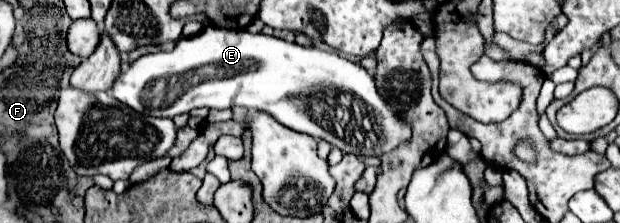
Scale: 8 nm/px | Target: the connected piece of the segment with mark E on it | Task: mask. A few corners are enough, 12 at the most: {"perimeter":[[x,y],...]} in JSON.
{"perimeter":[[215,28],[141,56],[141,114],[261,110],[343,154],[411,124],[337,52]]}

